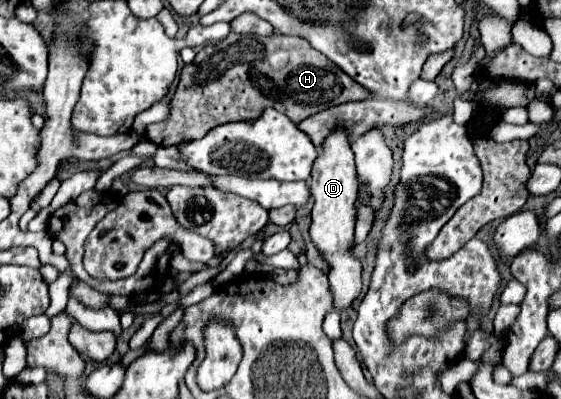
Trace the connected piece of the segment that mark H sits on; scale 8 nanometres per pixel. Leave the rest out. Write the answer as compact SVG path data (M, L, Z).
M230 33L224 41L210 43L202 51L198 51L194 63L184 65L180 73L180 83L176 87L176 93L172 97L172 109L168 119L148 125L146 137L162 147L178 145L184 141L194 141L204 137L212 127L228 123L228 121L242 121L242 119L256 119L266 107L274 107L280 113L286 113L290 121L300 123L306 117L324 111L332 105L340 105L346 101L362 101L370 97L370 93L352 77L348 77L338 65L328 61L320 51L312 49L308 41L302 37L284 37L284 35L272 35L272 37L252 37L252 35L236 35Z

